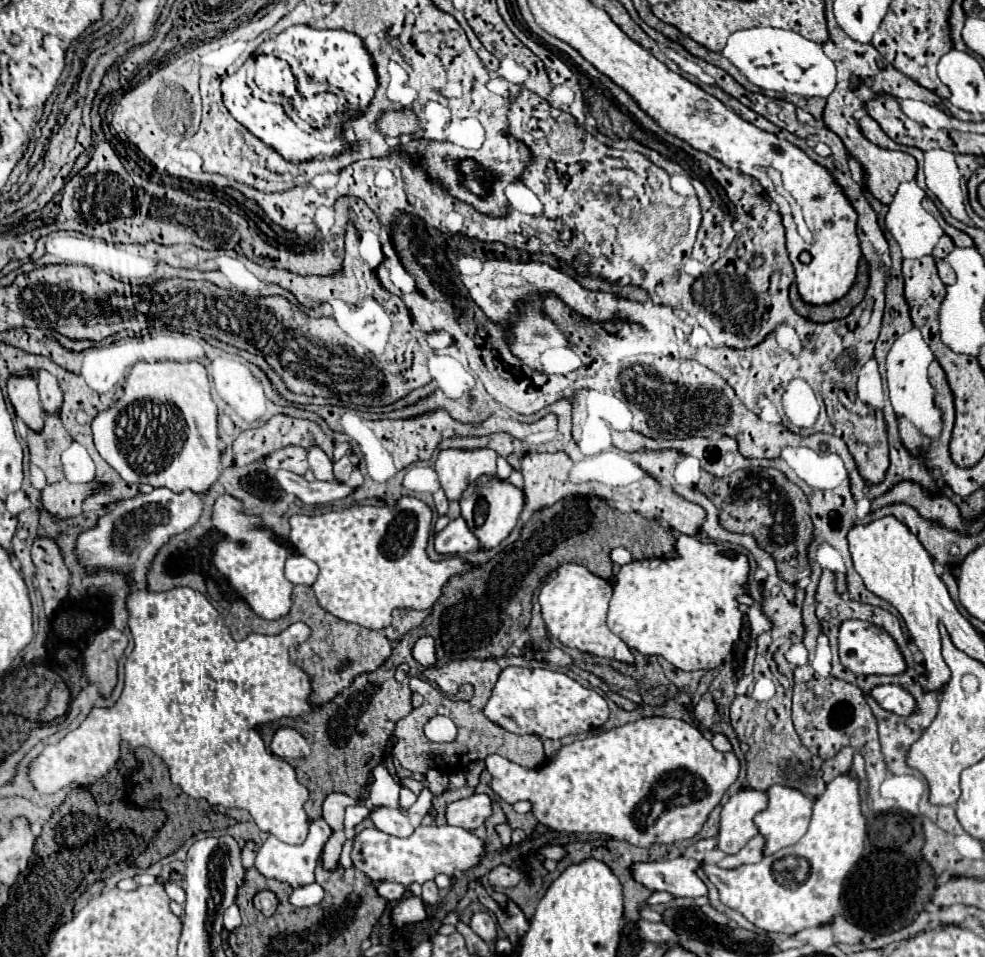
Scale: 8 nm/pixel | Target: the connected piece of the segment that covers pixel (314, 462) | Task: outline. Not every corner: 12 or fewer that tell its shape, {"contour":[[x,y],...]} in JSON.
{"contour":[[318,446],[308,450],[316,480],[334,480],[332,460]]}

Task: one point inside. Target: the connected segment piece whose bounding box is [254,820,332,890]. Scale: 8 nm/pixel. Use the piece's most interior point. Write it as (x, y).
(294, 865)

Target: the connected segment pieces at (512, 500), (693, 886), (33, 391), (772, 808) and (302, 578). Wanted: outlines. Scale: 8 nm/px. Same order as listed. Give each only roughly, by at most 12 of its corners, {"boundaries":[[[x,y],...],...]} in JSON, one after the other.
{"boundaries":[[[484,476],[460,500],[482,550],[518,522],[524,492]],[[716,838],[690,844],[682,858],[632,862],[630,874],[652,892],[706,896],[696,878]],[[10,378],[16,416],[34,432],[44,426],[36,380]],[[788,786],[766,790],[754,816],[764,856],[806,834],[812,800]],[[290,554],[286,560],[286,578],[292,584],[312,586],[318,566]]]}

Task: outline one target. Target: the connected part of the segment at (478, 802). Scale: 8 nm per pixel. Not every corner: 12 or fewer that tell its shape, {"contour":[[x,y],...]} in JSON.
{"contour":[[488,794],[448,804],[446,822],[476,830],[492,814]]}

